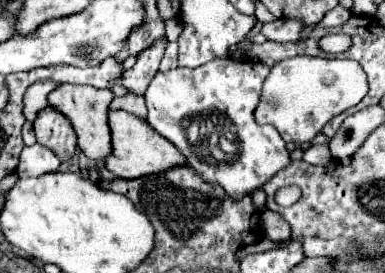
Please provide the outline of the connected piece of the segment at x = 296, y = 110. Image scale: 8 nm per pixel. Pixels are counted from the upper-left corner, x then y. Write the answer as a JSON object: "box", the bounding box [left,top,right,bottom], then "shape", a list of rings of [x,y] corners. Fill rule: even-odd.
{"box":[254,57,366,143],"shape":[[[292,57],[270,69],[254,115],[256,123],[274,125],[286,143],[306,143],[312,141],[332,117],[358,105],[366,93],[366,73],[352,59]]]}

